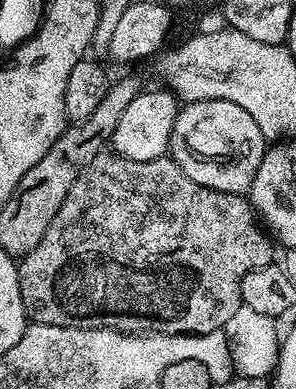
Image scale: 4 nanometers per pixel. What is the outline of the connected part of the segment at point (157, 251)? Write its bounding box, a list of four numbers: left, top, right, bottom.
[16,150,274,336]

